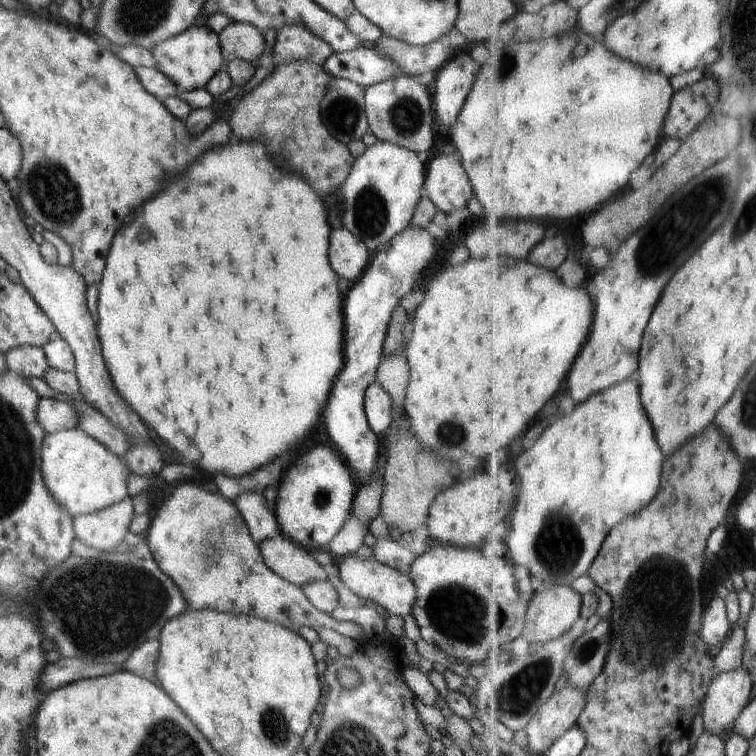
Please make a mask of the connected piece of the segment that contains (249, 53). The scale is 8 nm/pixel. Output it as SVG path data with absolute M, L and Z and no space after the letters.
M233 21L218 33L218 38L225 63L236 58L249 62L256 60L267 48L264 35L249 23Z

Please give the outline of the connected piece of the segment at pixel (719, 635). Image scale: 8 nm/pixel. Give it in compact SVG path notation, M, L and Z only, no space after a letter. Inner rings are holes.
M715 597L703 619L702 641L710 647L720 646L729 639L733 628L734 624L730 623L726 612L726 602L722 598Z

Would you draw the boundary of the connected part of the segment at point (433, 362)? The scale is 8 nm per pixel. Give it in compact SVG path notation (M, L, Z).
M460 255L455 264L429 282L425 296L413 314L412 337L405 344L410 382L403 412L410 422L410 434L432 454L450 462L466 464L466 454L476 458L492 452L500 454L516 436L530 428L532 420L562 388L580 350L595 334L598 302L594 302L594 294L588 292L586 283L568 286L558 270L550 270L550 266L536 266L528 260L506 256L468 258L466 262L466 256Z

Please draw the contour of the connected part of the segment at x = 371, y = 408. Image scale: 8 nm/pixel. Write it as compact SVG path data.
M377 381L372 382L366 389L363 405L372 432L381 440L386 439L392 426L392 401L388 392Z

